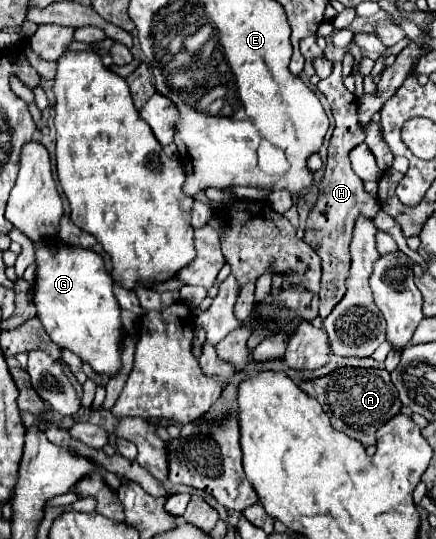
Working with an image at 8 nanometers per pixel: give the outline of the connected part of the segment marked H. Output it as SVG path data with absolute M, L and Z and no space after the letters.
M341 61L333 63L333 71L327 79L321 79L317 89L327 97L333 117L335 117L335 129L329 141L329 153L327 153L327 165L325 165L325 177L319 187L319 201L315 209L311 209L305 229L305 243L315 249L315 253L321 257L323 277L321 277L321 307L319 315L327 317L331 309L341 301L345 295L345 279L349 275L349 241L353 223L359 215L375 217L379 209L377 197L371 197L363 189L363 181L355 175L349 163L349 151L365 141L365 131L357 123L357 97L349 93L341 81Z

